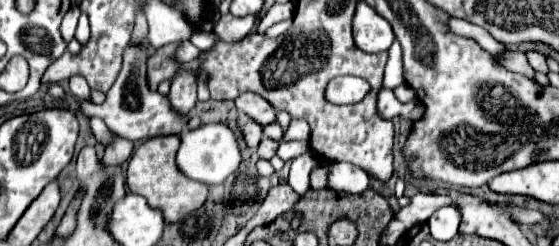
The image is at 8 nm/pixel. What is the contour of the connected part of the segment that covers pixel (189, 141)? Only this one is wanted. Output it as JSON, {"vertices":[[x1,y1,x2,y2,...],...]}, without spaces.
{"vertices":[[202,124,196,130,182,132,180,140,182,144,176,154,176,166,190,180,198,180,210,186,210,184,222,184,230,174,238,172,242,156,236,136,226,124]]}

